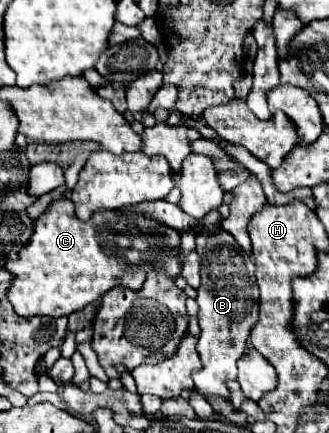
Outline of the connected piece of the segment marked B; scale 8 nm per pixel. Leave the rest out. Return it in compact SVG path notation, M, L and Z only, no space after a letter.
M206 226L206 230L196 236L196 252L202 262L202 284L196 296L200 306L198 322L202 328L198 338L202 368L192 372L192 380L198 394L230 400L226 382L236 380L236 362L246 352L250 330L258 322L258 284L254 276L254 262L242 254L242 248L220 226Z

